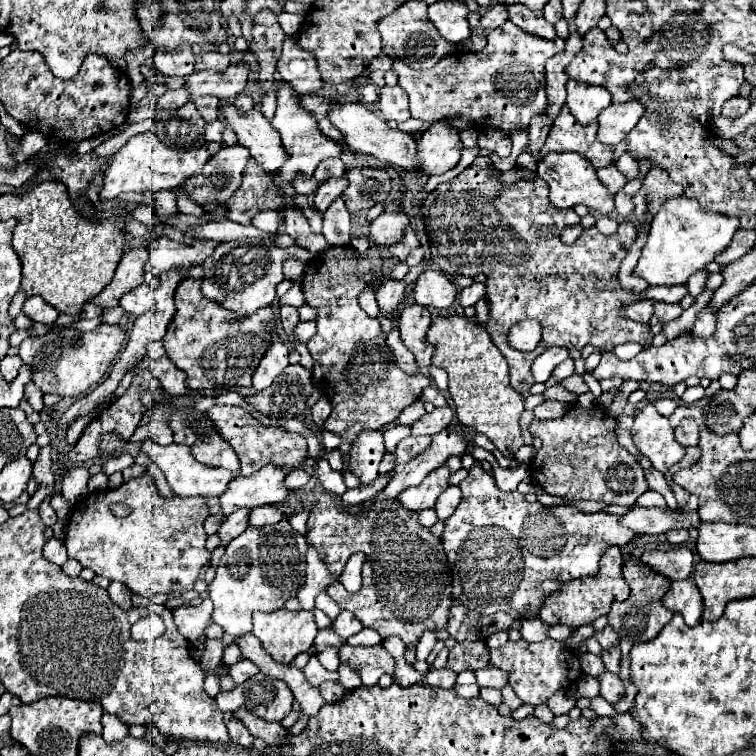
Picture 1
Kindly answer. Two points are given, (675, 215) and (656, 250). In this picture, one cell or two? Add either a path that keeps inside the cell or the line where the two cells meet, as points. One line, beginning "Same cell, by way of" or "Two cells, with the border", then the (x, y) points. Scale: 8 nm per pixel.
Same cell, by way of (662, 229)

